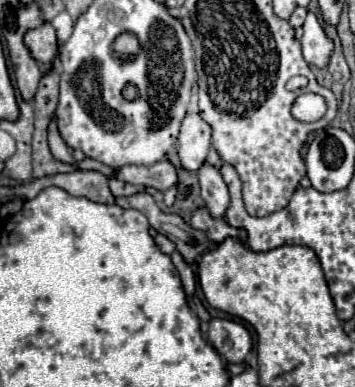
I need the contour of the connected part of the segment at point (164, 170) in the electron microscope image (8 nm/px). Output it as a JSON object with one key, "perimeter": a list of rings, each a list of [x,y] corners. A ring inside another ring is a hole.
{"perimeter":[[[161,160],[153,166],[121,166],[121,168],[115,168],[113,178],[141,186],[141,188],[155,188],[159,192],[165,192],[171,186],[175,186],[177,172],[169,160]]]}

